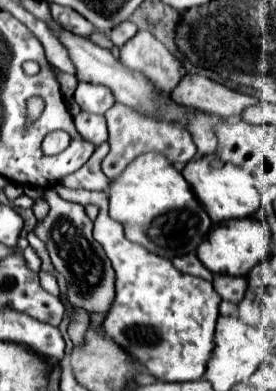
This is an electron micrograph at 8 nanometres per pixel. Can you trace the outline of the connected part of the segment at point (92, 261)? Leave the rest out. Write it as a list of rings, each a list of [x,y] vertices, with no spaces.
[[[47,190],[45,198],[49,202],[49,214],[43,220],[37,220],[35,234],[45,242],[53,266],[67,278],[71,304],[89,312],[107,312],[115,296],[115,272],[103,246],[91,236],[93,222],[81,204],[63,200],[53,190]]]

